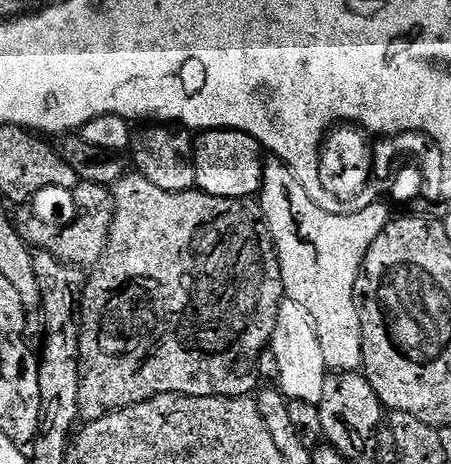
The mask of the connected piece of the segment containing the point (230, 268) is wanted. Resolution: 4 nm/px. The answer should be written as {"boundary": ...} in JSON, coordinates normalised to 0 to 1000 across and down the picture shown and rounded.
{"boundary":[[[279,375],[271,379],[262,397],[248,399],[246,412],[251,416],[251,485],[246,487],[246,504],[237,522],[237,539],[233,541],[233,552],[220,563],[213,578],[195,588],[197,606],[191,608],[188,621],[184,612],[184,627],[175,638],[177,903],[188,909],[217,905],[237,892],[262,888],[268,879],[288,879],[308,866],[326,866],[335,858],[359,853],[361,849],[388,849],[390,853],[552,853],[554,847],[572,834],[574,813],[570,782],[574,780],[574,767],[583,761],[588,750],[599,748],[605,722],[610,720],[610,694],[619,685],[623,657],[634,644],[627,599],[623,597],[623,575],[619,573],[619,556],[614,554],[614,532],[605,528],[605,506],[596,502],[596,487],[588,481],[588,463],[579,457],[576,438],[563,435],[559,429],[514,431],[512,427],[486,427],[483,422],[470,422],[443,409],[421,409],[417,414],[373,414],[370,409],[353,409],[353,401],[344,401],[344,392],[326,392],[326,384],[317,384],[308,375]]]}

